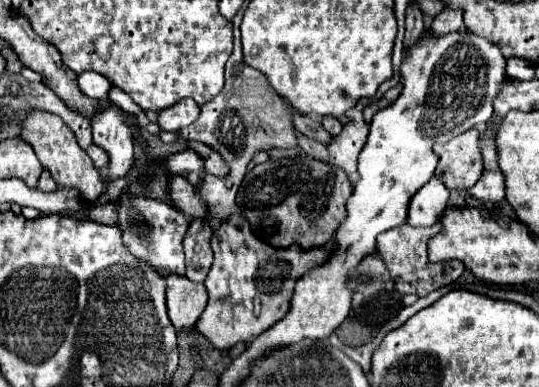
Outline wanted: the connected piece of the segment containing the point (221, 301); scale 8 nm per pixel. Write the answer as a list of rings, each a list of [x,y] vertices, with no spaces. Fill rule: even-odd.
[[[233,215],[213,231],[211,247],[215,261],[205,279],[209,301],[201,313],[195,329],[207,337],[215,349],[231,349],[237,343],[251,343],[253,337],[275,325],[283,313],[289,311],[293,287],[301,275],[315,265],[327,261],[327,249],[301,249],[291,245],[287,249],[275,249],[259,241],[243,217]]]

